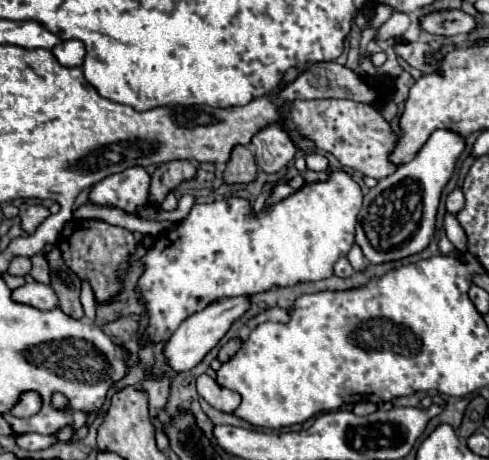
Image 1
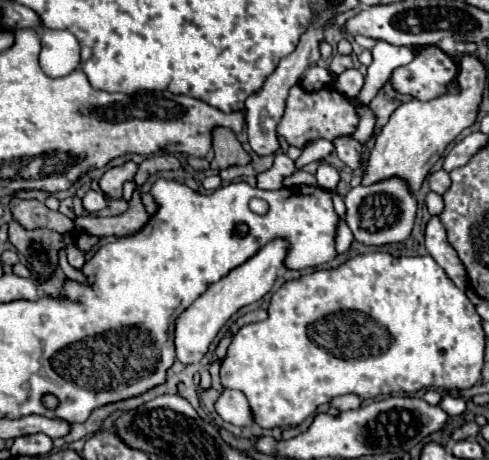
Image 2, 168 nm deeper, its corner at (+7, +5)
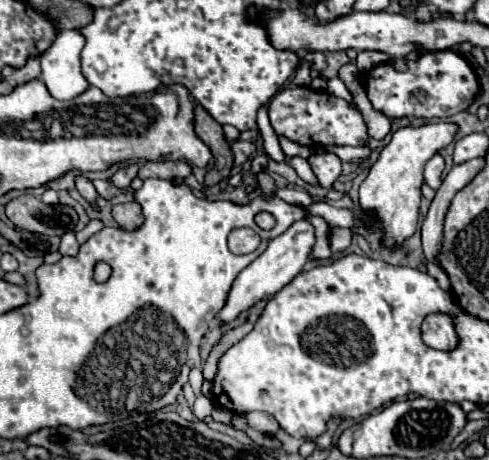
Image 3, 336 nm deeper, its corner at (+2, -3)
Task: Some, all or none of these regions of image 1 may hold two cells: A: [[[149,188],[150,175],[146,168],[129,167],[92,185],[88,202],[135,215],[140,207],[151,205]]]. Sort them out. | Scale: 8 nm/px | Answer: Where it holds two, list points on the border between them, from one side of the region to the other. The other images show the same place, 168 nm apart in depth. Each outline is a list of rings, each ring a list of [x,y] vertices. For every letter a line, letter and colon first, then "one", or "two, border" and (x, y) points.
A: one

